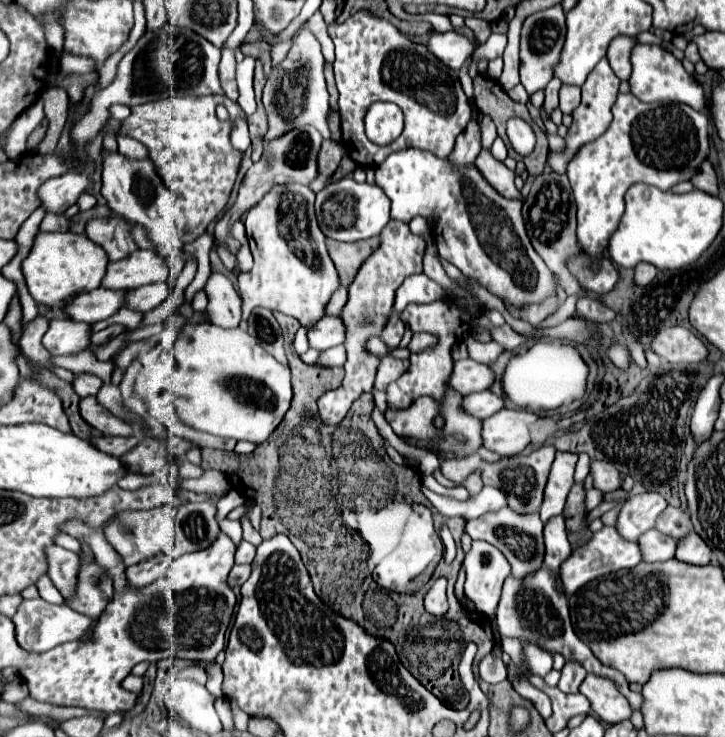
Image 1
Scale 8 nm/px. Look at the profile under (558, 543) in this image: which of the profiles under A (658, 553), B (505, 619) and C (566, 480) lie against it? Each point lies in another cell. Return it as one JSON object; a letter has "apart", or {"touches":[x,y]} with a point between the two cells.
{"A":"apart","B":{"touches":[550,568]},"C":{"touches":[552,516]}}

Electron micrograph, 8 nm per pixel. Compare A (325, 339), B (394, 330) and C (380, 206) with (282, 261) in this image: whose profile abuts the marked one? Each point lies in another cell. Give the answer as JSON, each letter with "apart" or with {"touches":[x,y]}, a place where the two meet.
{"A":{"touches":[316,322]},"B":"apart","C":{"touches":[316,217]}}

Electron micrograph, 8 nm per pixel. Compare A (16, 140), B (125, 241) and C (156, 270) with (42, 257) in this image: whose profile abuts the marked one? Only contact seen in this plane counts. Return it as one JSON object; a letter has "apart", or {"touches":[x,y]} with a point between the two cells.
{"A":"apart","B":{"touches":[98,246]},"C":{"touches":[104,274]}}

